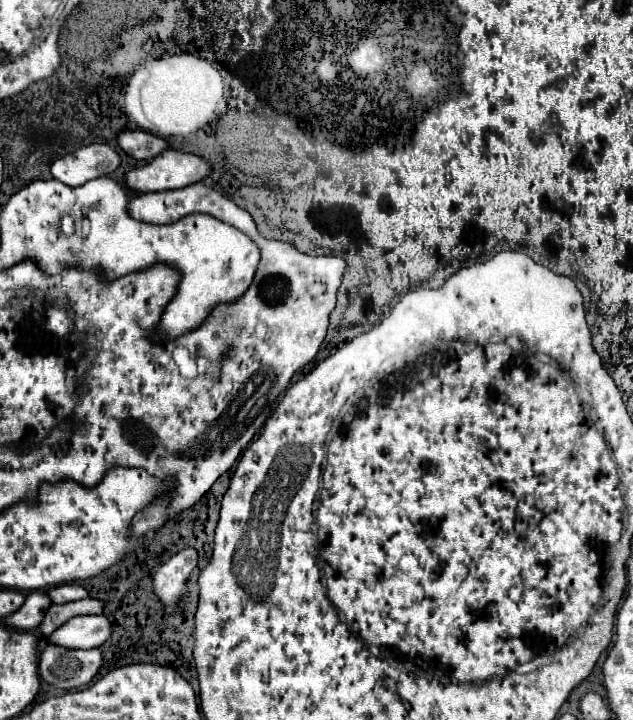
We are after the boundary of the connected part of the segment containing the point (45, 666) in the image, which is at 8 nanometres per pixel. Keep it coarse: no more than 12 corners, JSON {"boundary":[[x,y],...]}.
{"boundary":[[48,646],[40,678],[56,688],[86,686],[102,652]]}

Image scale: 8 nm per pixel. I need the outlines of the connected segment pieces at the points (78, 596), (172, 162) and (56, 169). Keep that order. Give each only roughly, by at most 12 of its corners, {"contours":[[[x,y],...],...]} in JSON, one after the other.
{"contours":[[[78,584],[50,588],[52,604],[82,600],[88,592]],[[166,150],[124,176],[128,190],[146,194],[204,180],[210,164]],[[92,144],[54,160],[50,172],[68,186],[120,166],[108,144]]]}

